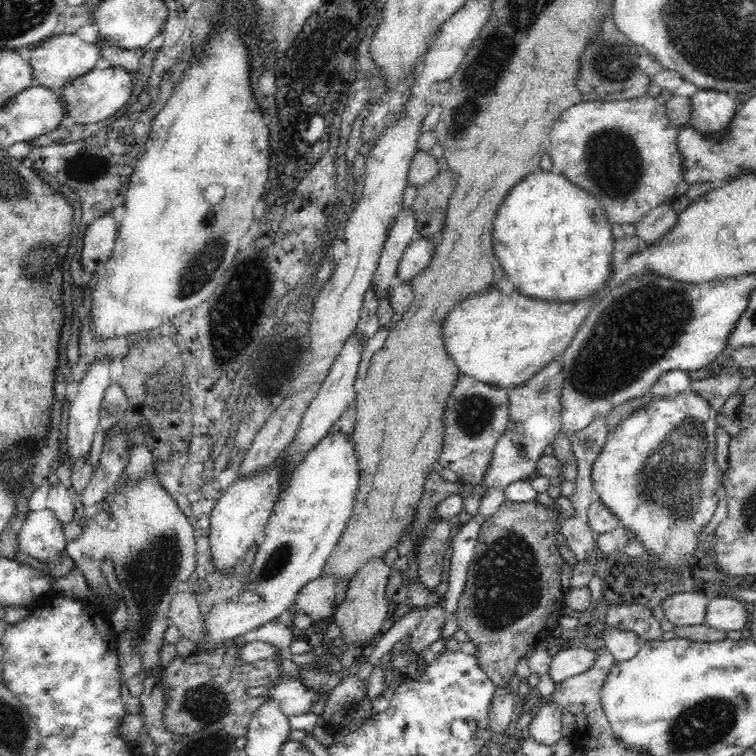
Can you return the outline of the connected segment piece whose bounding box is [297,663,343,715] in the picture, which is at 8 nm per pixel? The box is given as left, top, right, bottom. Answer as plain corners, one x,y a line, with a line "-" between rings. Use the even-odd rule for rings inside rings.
321,663
303,664
300,665
298,670
300,670
297,679
299,682
307,686
307,688
311,688
311,690
321,692
321,697
314,701
314,704
309,708
309,712
319,715
326,704
326,698
328,698
331,690
337,684
340,684
343,674

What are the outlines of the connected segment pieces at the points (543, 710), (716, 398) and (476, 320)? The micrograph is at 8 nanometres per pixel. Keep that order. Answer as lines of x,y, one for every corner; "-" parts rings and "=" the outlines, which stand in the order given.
554,700
543,704
530,722
529,731
532,738
546,746
556,744
563,737
561,723
563,712
564,707
=
727,362
721,374
706,378
705,380
692,380
690,391
700,395
716,413
720,413
722,407
730,395
738,393
738,388
743,380
740,367
=
494,286
484,294
456,302
445,315
441,328
446,350
462,374
510,390
563,354
596,300
600,296
576,304
558,304
524,296
516,288

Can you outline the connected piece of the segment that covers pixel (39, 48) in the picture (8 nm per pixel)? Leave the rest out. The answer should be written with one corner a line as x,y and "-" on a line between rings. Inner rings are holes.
68,33
53,35
33,46
33,52
29,59
30,65
32,65
33,84
54,89
55,91
61,90
75,78
92,70
99,59
101,59
100,47
97,42
88,44
82,41
80,37

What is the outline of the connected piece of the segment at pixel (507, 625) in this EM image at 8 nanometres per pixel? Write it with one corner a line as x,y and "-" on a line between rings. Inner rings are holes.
505,501
494,515
481,524
474,558
468,565
464,590
454,615
459,628
467,633
476,647
475,657
479,665
497,688
508,685
516,672
518,660
552,635
558,619
565,612
565,589
560,577
566,573
567,567
558,550
561,540
556,535
561,513
561,509
549,508
537,501

